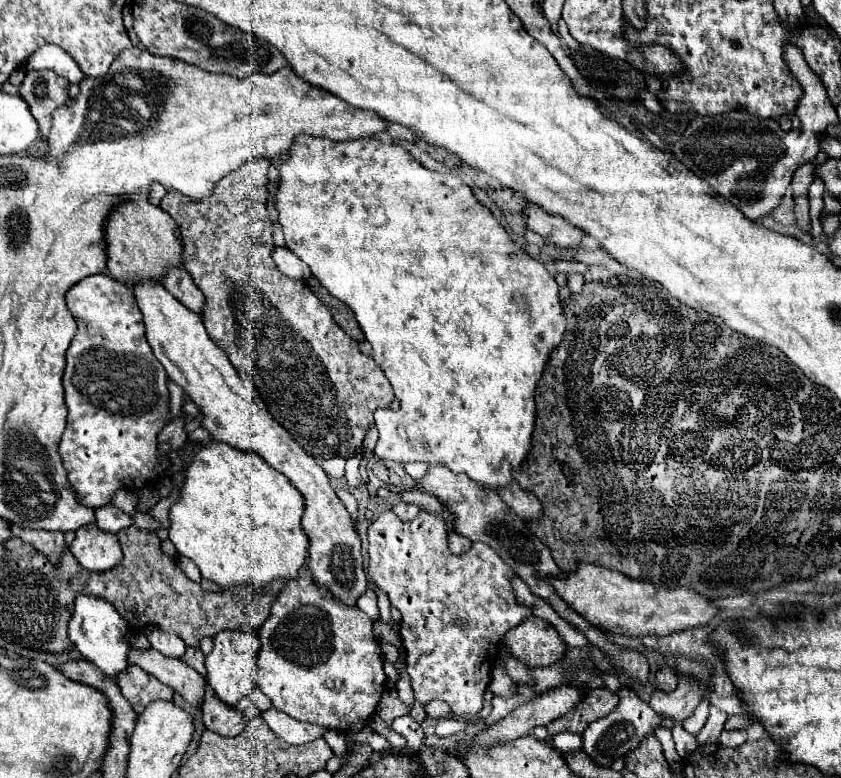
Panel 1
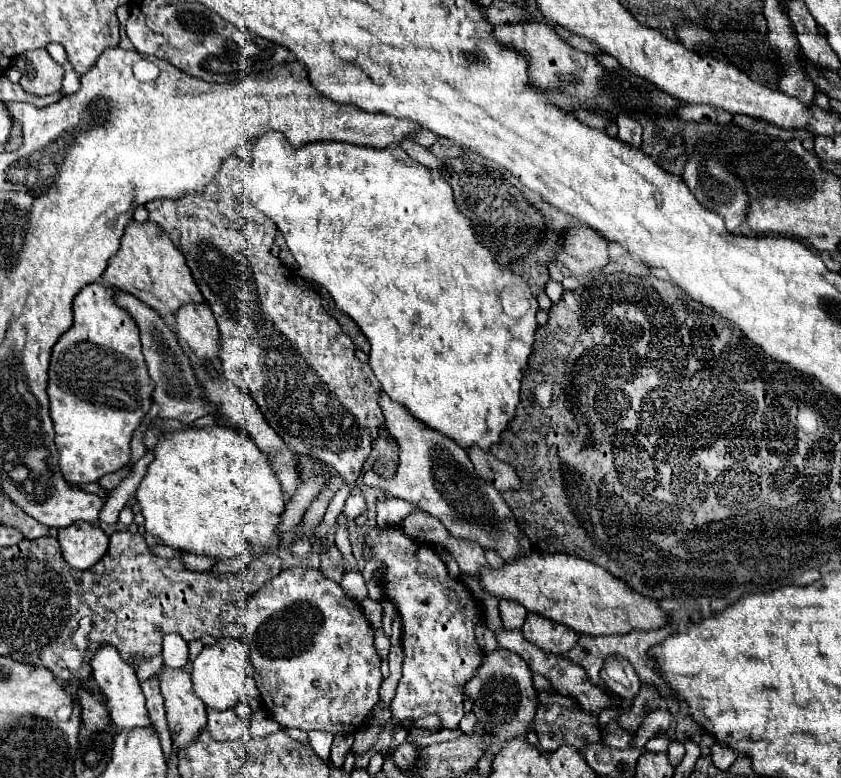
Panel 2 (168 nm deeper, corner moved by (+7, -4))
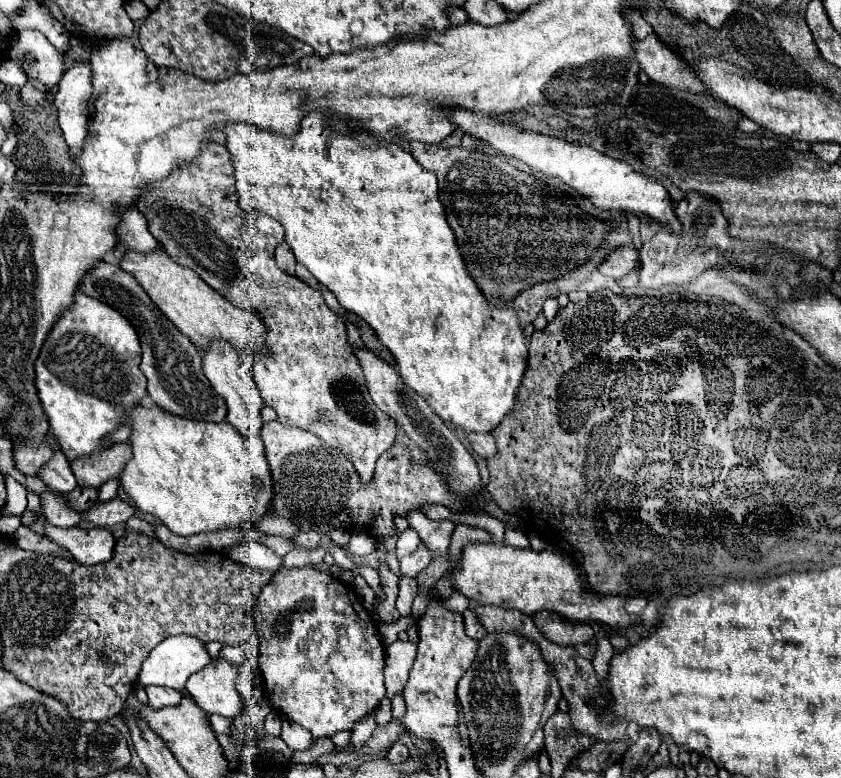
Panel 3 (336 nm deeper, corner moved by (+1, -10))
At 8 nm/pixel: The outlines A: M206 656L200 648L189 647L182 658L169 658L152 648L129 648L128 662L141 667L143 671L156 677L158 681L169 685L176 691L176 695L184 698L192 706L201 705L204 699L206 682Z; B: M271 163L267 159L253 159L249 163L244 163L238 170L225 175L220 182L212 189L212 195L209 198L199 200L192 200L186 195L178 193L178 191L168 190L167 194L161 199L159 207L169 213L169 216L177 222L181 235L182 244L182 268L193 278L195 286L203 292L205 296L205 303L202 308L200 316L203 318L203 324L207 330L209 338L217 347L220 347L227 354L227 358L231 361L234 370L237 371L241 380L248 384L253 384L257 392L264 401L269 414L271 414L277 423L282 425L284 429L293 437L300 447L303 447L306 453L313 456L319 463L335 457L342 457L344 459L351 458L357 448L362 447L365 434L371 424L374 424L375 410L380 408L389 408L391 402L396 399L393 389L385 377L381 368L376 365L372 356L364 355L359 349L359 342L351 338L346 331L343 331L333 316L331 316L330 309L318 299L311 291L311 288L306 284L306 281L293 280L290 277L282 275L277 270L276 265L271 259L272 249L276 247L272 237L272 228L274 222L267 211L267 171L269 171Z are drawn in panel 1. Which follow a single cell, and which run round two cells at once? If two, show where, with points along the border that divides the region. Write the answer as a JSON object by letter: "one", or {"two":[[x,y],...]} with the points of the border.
{"A":{"two":[[181,658],[193,668],[205,678]]},"B":"one"}

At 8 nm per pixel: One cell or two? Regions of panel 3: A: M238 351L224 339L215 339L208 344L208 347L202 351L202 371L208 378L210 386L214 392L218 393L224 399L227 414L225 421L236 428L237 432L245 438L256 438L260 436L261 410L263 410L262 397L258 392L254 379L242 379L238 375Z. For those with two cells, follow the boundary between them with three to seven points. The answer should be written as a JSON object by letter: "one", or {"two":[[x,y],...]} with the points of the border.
{"A":"one"}

